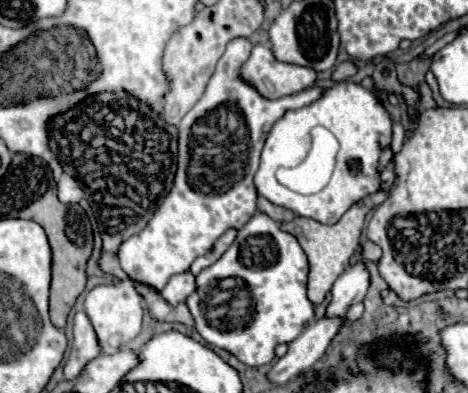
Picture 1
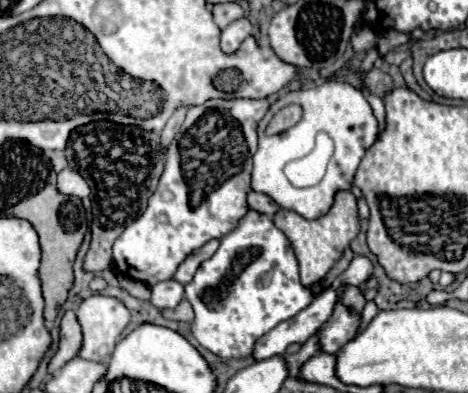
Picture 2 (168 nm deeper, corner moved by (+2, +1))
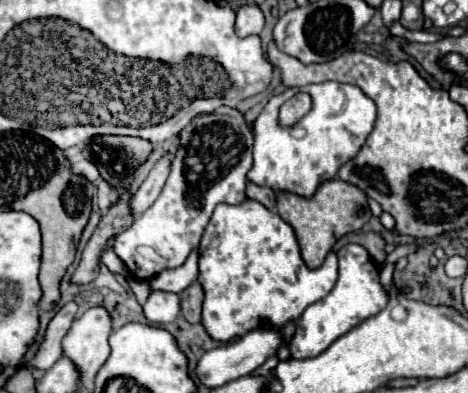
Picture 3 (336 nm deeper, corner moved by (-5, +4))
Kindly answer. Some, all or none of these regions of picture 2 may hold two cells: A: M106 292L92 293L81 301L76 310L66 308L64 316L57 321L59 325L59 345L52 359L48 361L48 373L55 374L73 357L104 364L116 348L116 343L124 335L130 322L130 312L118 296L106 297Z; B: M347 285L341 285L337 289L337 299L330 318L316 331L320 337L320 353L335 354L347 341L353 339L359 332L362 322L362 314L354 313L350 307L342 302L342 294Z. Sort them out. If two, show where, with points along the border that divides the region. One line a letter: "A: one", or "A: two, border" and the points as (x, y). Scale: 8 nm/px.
A: two, border (75, 310), (74, 314), (81, 329), (81, 345), (77, 350), (78, 355)
B: one

